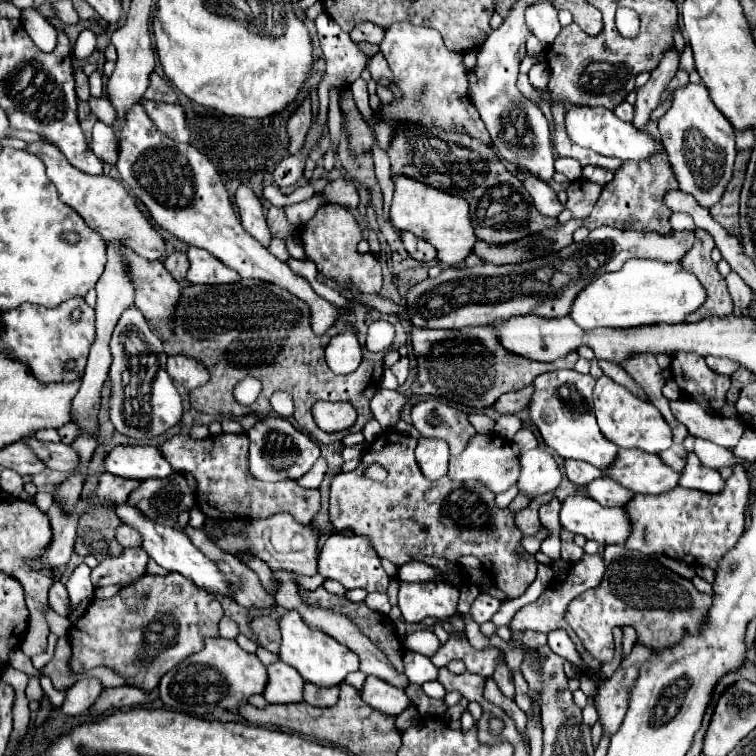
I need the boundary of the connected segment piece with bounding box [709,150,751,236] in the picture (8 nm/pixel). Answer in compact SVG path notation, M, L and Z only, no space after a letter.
M739 150L737 152L737 160L733 166L733 178L727 184L721 200L709 208L711 216L721 222L721 226L729 232L739 236L739 192L743 186L743 178L745 178L745 170L747 170L747 162L751 158L751 150Z

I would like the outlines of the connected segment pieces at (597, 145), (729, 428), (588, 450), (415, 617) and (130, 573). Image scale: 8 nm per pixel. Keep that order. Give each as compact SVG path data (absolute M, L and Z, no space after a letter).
M565 104L565 108L567 108L567 120L565 120L567 134L575 144L579 144L583 148L589 148L589 150L605 154L605 156L615 156L619 160L647 160L647 158L663 152L663 148L657 146L657 140L651 134L635 128L629 122L619 120L615 116L615 112L611 112L611 110L585 108L585 106L573 106L573 104Z
M675 400L671 402L671 410L673 410L673 416L681 424L685 424L691 436L709 440L729 450L737 446L741 434L745 432L745 422L739 416L733 416L733 418L713 416L693 400Z
M555 370L537 376L533 386L535 392L529 406L529 418L539 430L543 442L565 460L583 460L593 464L601 472L607 472L607 468L615 462L619 448L615 444L609 444L597 428L591 398L595 378L591 378L589 374L579 374L575 370Z
M429 580L429 582L401 582L399 588L399 608L403 612L405 622L421 622L425 618L437 618L437 620L447 620L457 612L457 600L459 600L459 590L443 580Z
M125 548L121 556L107 556L91 570L94 587L109 586L117 582L131 582L145 574L147 552L143 548Z

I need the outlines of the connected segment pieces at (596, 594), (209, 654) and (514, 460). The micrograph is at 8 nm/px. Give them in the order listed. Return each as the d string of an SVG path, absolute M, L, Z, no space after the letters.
M605 546L603 560L607 570L601 584L573 600L565 616L569 620L569 626L577 632L585 648L595 658L599 658L601 662L611 660L611 630L615 626L635 628L639 644L653 650L675 644L677 640L681 640L683 632L699 630L703 616L707 616L711 596L697 592L691 580L671 572L655 556L645 556L625 546Z
M205 638L203 650L185 658L177 668L169 670L159 682L159 698L169 708L219 722L241 722L237 708L247 702L251 694L265 690L265 666L255 654L249 654L227 638Z
M475 434L459 456L451 456L447 476L453 480L481 480L489 490L501 494L519 480L519 470L519 456L513 452L507 440L497 434Z

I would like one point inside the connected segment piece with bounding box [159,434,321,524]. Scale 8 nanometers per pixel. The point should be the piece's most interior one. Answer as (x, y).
(225, 490)

